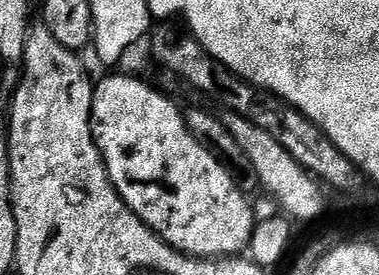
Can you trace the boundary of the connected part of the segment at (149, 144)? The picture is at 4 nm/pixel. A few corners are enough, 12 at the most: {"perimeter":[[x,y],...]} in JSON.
{"perimeter":[[137,77],[93,90],[129,210],[192,257],[248,250],[250,198]]}

